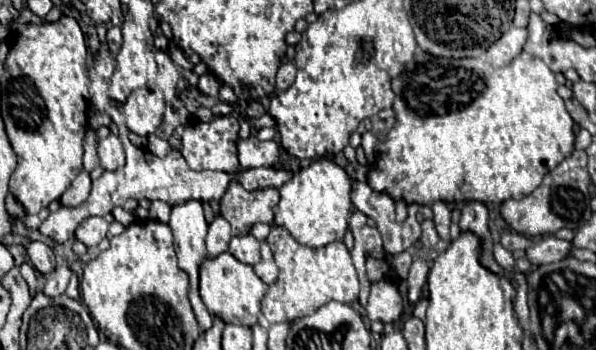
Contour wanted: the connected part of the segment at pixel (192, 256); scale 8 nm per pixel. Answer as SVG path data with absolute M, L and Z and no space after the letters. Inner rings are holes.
M186 201L186 203L174 205L172 213L170 213L168 225L172 227L172 233L174 233L174 245L176 245L176 253L178 253L178 265L190 277L190 303L192 303L192 309L196 313L200 329L204 331L206 327L210 327L212 315L206 311L206 307L204 307L204 303L202 303L202 299L198 295L198 267L200 267L200 263L202 263L204 255L206 255L204 239L206 239L206 229L208 229L208 223L206 223L206 217L204 217L204 211L202 211L202 203L198 203L198 201Z

